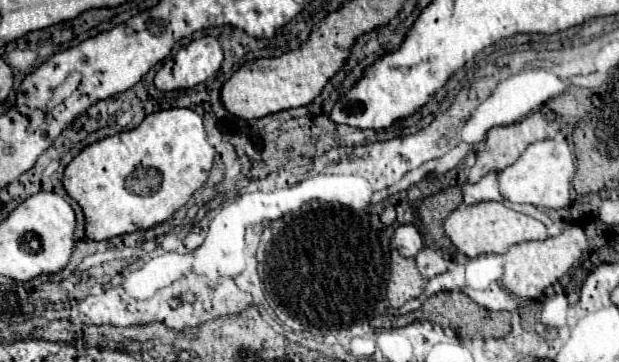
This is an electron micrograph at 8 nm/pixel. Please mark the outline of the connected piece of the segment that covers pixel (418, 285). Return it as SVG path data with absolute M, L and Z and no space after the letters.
M392 252L390 262L390 282L388 282L388 302L392 308L400 308L412 298L418 298L424 290L424 278L420 276L416 262L412 258Z

